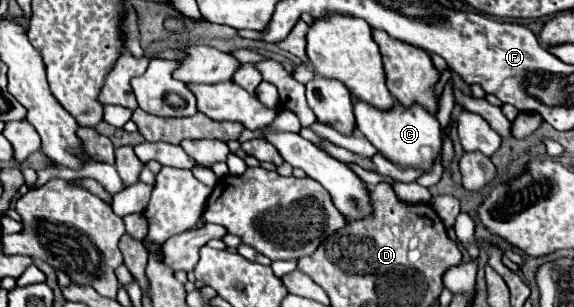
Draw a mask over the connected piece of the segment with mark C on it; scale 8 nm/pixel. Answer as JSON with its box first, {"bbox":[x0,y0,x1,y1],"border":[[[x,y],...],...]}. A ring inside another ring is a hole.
{"bbox":[355,101,441,173],"border":[[[359,101],[355,105],[355,119],[357,129],[375,145],[375,149],[399,167],[415,167],[427,173],[433,169],[435,159],[441,155],[441,125],[433,115],[425,113],[425,109],[401,109],[401,105],[395,103],[393,109],[379,111]]]}

